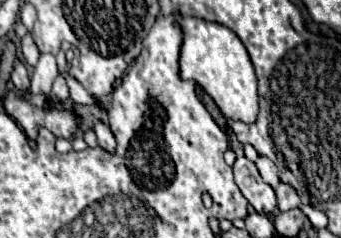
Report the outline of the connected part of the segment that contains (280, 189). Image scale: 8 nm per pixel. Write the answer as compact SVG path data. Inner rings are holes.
M281 182L275 188L275 192L277 192L277 210L281 210L281 212L287 212L287 210L297 208L301 204L301 200L299 200L299 196L297 196L293 186L287 186L287 184Z

